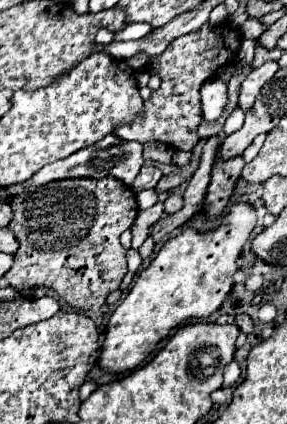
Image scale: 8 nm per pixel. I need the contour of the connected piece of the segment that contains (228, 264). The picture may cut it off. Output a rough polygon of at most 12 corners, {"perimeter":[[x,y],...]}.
{"perimeter":[[243,194],[217,228],[167,240],[111,314],[99,366],[135,370],[213,314],[255,228]]}

